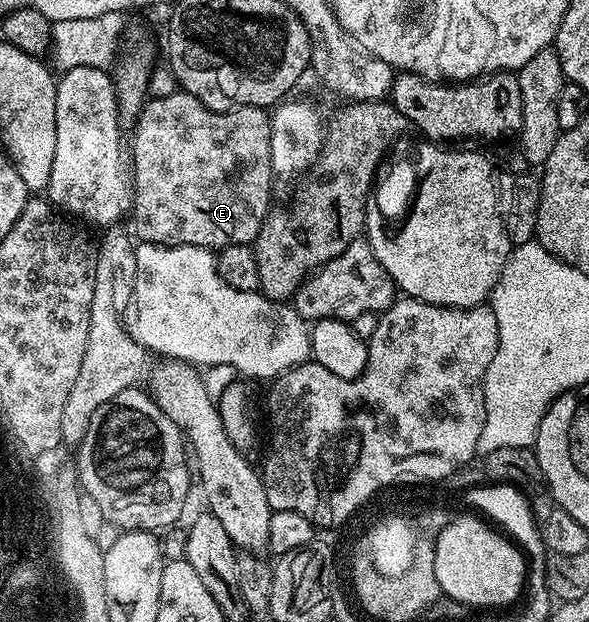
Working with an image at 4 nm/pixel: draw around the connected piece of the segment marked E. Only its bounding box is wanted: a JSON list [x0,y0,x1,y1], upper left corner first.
[132,92,275,251]

